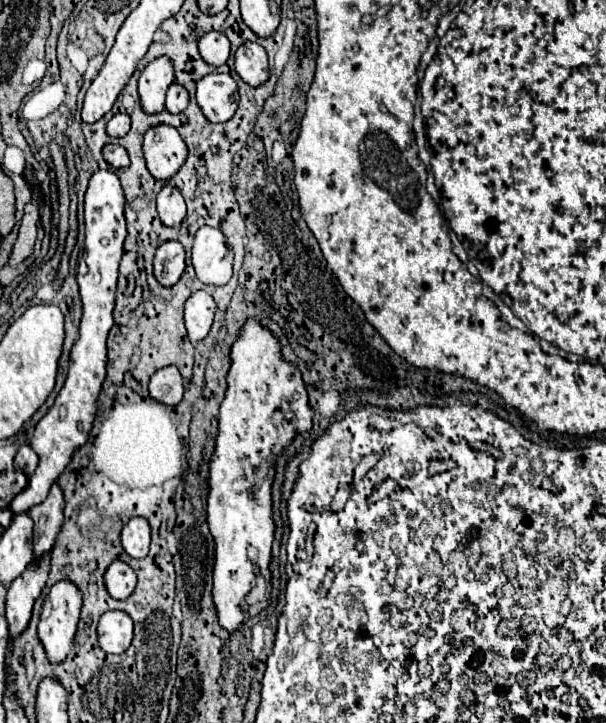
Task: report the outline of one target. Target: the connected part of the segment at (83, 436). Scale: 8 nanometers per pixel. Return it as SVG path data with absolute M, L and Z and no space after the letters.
M97 170L85 192L85 250L77 266L77 284L83 300L83 318L79 328L79 340L75 342L69 358L69 374L65 386L61 388L53 408L39 420L31 440L31 448L39 456L39 466L29 478L29 484L19 492L11 502L11 512L21 514L29 508L41 504L49 494L49 488L55 484L59 474L71 462L77 448L87 442L91 432L97 396L105 380L107 368L107 334L113 326L113 308L115 308L115 290L117 290L117 270L123 256L123 240L127 236L127 224L123 216L125 194L119 178L111 170Z

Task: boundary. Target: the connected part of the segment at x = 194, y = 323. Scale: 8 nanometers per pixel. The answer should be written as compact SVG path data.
M199 290L189 296L185 302L185 328L189 334L189 340L195 344L203 340L213 324L213 314L215 314L215 300L211 294L205 290Z

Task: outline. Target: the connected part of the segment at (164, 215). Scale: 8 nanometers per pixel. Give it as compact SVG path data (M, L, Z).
M165 184L161 192L157 194L157 212L161 216L161 222L167 226L175 226L185 218L185 200L181 196L181 190L173 184Z

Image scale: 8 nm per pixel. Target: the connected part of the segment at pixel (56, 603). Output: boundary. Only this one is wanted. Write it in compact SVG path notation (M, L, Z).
M59 580L47 594L37 636L51 662L61 662L71 652L81 614L81 590L69 580Z

